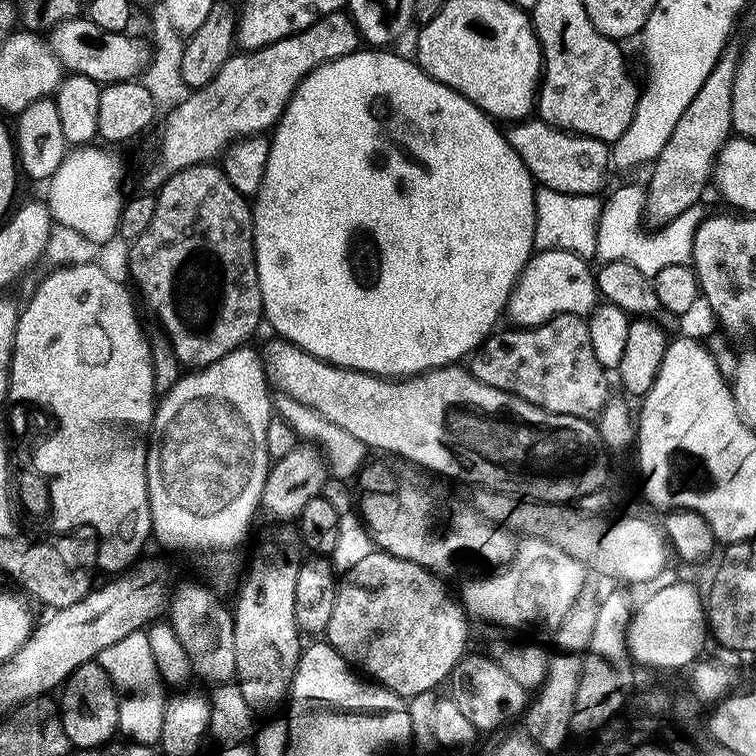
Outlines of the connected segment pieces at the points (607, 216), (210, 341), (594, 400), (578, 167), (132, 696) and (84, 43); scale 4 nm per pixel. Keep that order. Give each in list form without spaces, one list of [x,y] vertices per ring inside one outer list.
[[[624,184],[613,190],[603,201],[597,222],[595,257],[599,263],[606,261],[626,261],[642,271],[649,278],[664,270],[668,265],[689,265],[692,261],[693,238],[704,220],[706,212],[701,205],[684,211],[674,220],[655,229],[654,233],[644,228],[646,225],[647,191],[636,184]]]
[[[216,162],[195,164],[189,168],[178,170],[173,176],[168,177],[163,184],[159,185],[155,197],[154,218],[150,221],[150,226],[138,239],[131,241],[129,248],[132,249],[128,252],[128,268],[132,271],[133,278],[140,283],[140,288],[144,291],[149,306],[156,311],[156,316],[160,319],[159,327],[168,336],[168,340],[173,346],[173,352],[181,365],[188,370],[205,368],[207,364],[213,364],[218,358],[222,358],[234,351],[235,348],[241,347],[247,341],[244,340],[247,336],[255,334],[260,320],[262,324],[264,303],[262,302],[258,270],[256,269],[256,243],[252,237],[253,205],[250,203],[249,197],[243,196],[234,186],[234,182],[230,182],[230,178],[226,178],[223,167]]]
[[[563,312],[551,316],[545,324],[538,324],[533,328],[512,326],[509,329],[509,332],[493,331],[482,341],[479,348],[471,353],[470,371],[474,378],[478,378],[478,382],[486,382],[486,386],[494,386],[518,398],[526,398],[526,402],[542,406],[542,410],[550,410],[554,414],[592,418],[603,410],[610,398],[608,380],[604,377],[606,368],[600,365],[595,357],[585,317]]]
[[[520,118],[509,128],[512,129],[507,129],[506,135],[510,146],[518,158],[522,158],[537,185],[562,194],[593,197],[603,190],[610,169],[610,148],[605,141],[579,136],[577,132],[557,128],[555,124],[539,118]]]
[[[141,630],[122,638],[120,642],[114,642],[105,652],[100,653],[98,661],[108,672],[109,678],[113,680],[119,696],[119,731],[123,735],[128,735],[125,737],[129,741],[149,746],[155,745],[162,734],[166,688],[156,669],[154,654],[150,654],[147,631]]]
[[[78,15],[51,29],[50,43],[54,54],[69,73],[85,76],[95,84],[103,86],[123,80],[135,80],[148,68],[149,41],[139,40],[132,35],[128,32],[102,30],[102,26],[98,26],[93,20]]]

